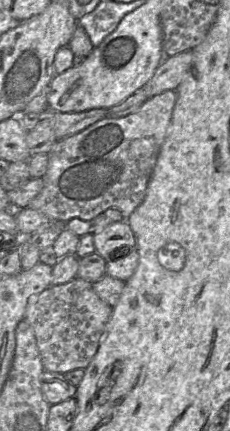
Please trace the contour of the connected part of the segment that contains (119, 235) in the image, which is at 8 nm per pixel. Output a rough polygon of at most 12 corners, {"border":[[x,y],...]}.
{"border":[[126,220],[93,234],[95,252],[113,261],[122,246],[136,246]]}

